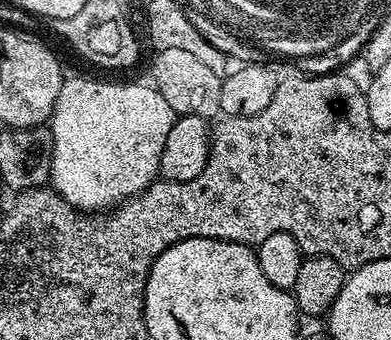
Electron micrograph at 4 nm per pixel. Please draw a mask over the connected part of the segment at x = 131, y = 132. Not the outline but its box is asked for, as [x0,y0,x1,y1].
[49,77,176,213]

